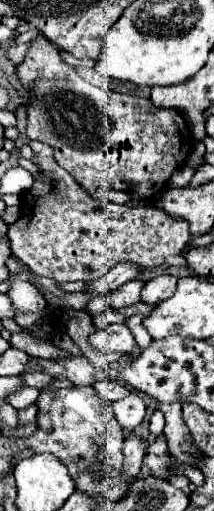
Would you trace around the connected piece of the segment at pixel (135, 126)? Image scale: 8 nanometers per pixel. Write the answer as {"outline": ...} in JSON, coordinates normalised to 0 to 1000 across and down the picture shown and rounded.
{"outline":[[[206,68],[150,76],[150,92],[131,96],[112,119],[75,131],[75,147],[103,170],[140,178],[140,202],[121,209],[121,264],[243,288],[262,319],[346,342],[346,350],[411,378],[486,370],[626,374],[673,389],[738,386],[748,374],[766,374],[794,342],[869,319],[869,307],[897,295],[907,272],[841,221],[804,221],[804,213],[729,213],[701,194],[673,190],[607,190],[421,166],[318,123],[290,119],[262,88],[243,88]]]}

